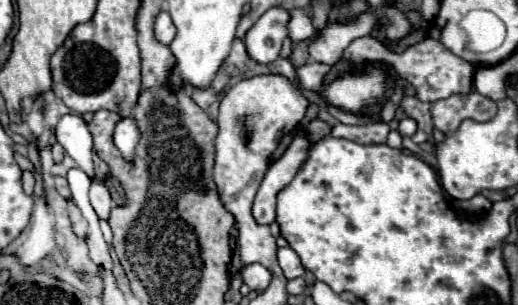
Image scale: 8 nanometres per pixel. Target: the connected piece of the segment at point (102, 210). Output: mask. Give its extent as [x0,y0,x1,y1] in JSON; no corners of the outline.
[90,179,112,219]

